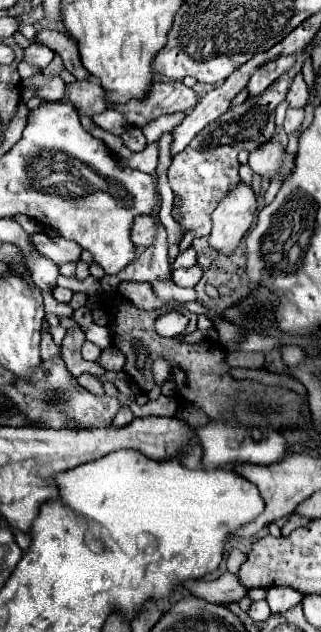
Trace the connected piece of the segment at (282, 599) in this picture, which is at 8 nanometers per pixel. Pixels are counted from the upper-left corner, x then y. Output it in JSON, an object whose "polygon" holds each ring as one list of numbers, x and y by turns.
{"polygon":[[268,589,268,605,274,613,284,613,288,609,292,609,294,605,298,605,304,599,302,593,298,593,296,589]]}

